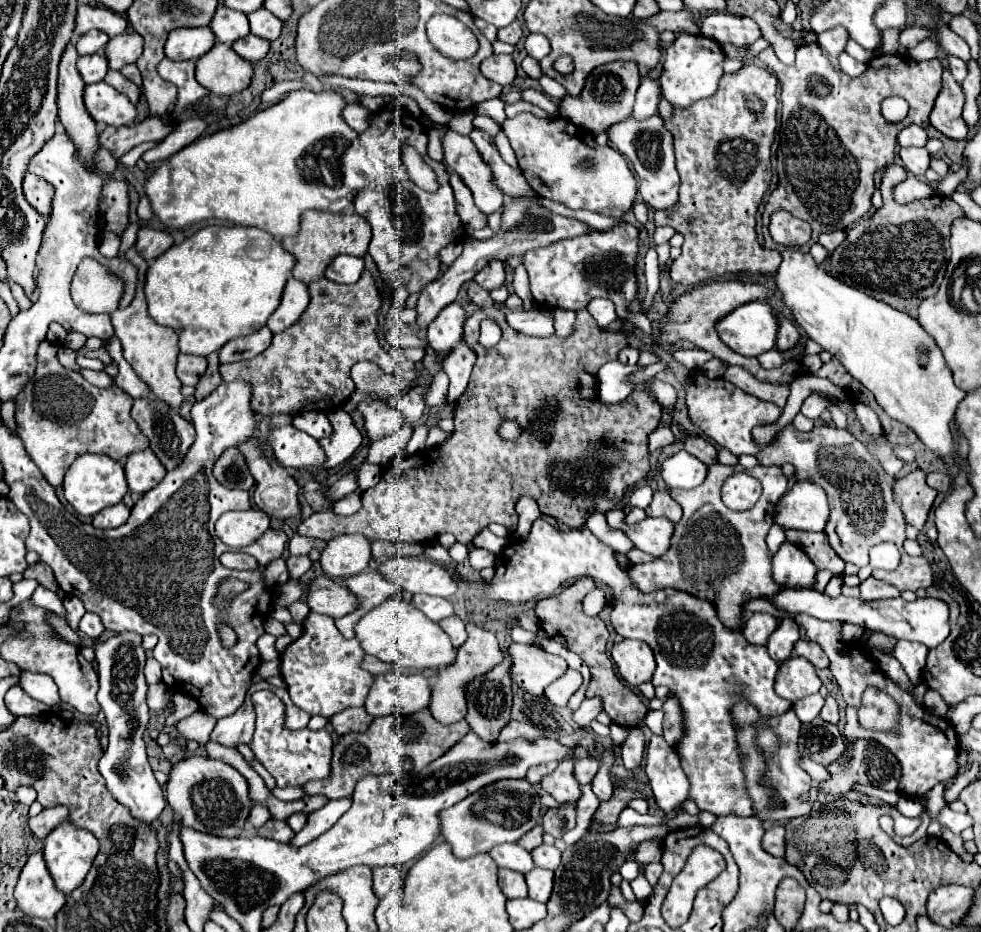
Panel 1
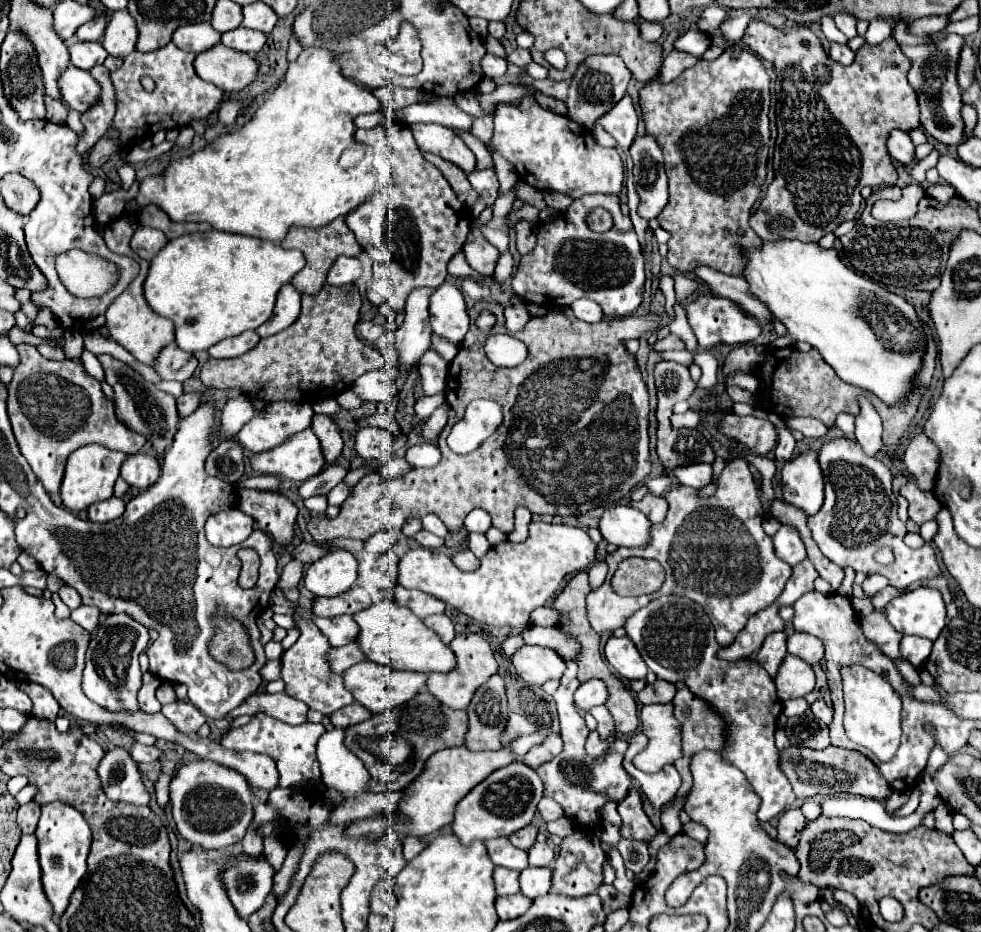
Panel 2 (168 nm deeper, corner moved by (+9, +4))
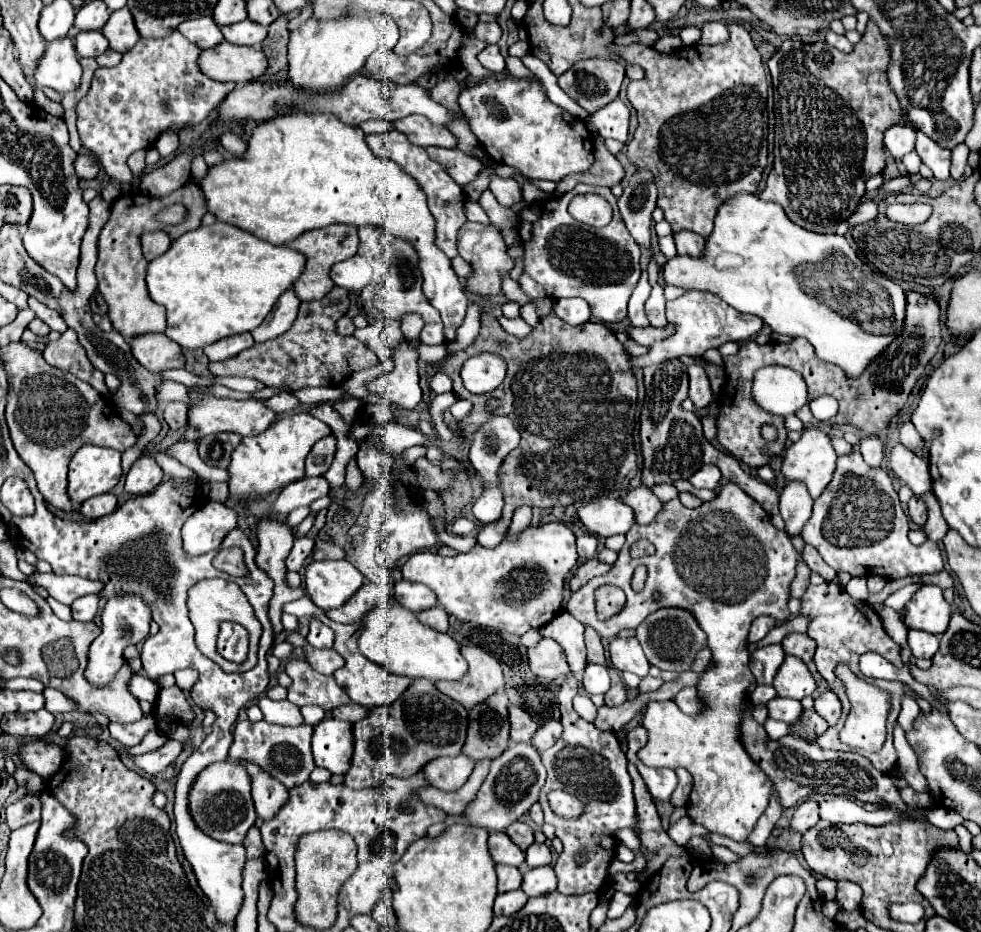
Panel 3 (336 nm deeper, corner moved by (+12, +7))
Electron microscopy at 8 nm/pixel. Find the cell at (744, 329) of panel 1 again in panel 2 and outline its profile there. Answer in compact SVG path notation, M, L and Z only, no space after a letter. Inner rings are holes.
M698 296L690 304L684 306L688 324L692 328L702 348L714 348L720 344L746 344L754 342L762 328L756 320L748 318L732 300L720 296Z

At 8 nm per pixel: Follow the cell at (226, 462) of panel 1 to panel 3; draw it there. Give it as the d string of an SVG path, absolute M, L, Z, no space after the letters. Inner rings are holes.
M217 433L207 435L199 443L199 457L211 467L227 469L231 463L231 453L239 445L241 435L237 433Z

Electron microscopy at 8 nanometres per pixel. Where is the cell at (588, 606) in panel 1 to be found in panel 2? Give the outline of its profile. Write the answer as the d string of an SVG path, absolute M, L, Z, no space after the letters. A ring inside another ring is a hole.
M596 562L596 564L592 564L592 568L588 570L592 588L598 588L598 586L604 582L604 578L606 578L606 572L608 572L608 564L606 564L606 562Z

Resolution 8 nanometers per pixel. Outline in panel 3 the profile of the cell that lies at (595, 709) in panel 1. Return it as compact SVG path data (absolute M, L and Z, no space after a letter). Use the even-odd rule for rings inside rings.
M587 665L583 673L583 689L587 695L605 695L611 687L609 673L603 665Z

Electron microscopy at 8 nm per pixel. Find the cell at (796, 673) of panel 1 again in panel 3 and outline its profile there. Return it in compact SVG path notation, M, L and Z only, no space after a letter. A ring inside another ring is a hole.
M787 655L775 675L773 687L779 697L803 699L805 695L811 695L815 691L815 679L799 657Z

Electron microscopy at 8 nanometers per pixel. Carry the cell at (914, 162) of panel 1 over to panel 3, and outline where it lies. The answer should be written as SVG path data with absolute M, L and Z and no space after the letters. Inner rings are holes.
M893 125L885 131L885 149L895 157L901 159L903 155L915 149L915 129L909 125Z

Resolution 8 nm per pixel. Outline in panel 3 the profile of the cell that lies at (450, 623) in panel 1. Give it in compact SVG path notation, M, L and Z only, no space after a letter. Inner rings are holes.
M437 605L437 607L433 607L433 609L427 609L427 611L417 613L417 619L419 619L419 621L423 621L425 625L429 625L431 629L441 631L441 633L445 633L445 631L447 631L447 627L449 627L447 611L445 611L441 605Z

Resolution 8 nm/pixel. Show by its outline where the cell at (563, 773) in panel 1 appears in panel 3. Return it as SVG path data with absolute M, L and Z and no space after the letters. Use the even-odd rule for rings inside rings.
M573 673L565 675L563 685L559 687L557 699L561 709L561 723L563 747L551 747L541 753L541 761L547 769L547 781L541 789L539 803L545 811L545 823L557 829L557 837L563 841L563 851L555 861L555 873L559 879L557 891L565 895L581 895L589 891L601 891L607 881L607 867L615 855L615 837L613 833L621 827L633 829L635 825L635 801L633 801L633 785L627 771L627 757L621 751L613 733L601 733L595 729L593 723L583 721L571 705L571 699L577 695L579 683ZM549 791L567 791L575 795L583 803L583 815L577 819L563 819L555 815L549 807L547 795ZM581 849L581 851L579 851ZM577 857L585 857L585 861L577 863Z

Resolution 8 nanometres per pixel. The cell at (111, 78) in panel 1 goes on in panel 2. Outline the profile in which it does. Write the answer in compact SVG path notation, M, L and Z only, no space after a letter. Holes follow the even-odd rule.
M94 66L90 70L92 78L96 78L96 82L102 88L100 100L98 104L94 104L94 108L88 108L86 114L82 114L82 124L84 124L84 134L78 138L76 142L76 150L78 154L86 154L90 152L90 148L108 134L112 118L114 118L114 110L116 110L116 102L114 102L114 88L110 84L108 78L108 70L106 66Z

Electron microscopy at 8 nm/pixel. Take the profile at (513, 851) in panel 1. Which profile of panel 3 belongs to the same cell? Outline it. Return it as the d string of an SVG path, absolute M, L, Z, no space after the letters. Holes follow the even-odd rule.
M489 833L489 853L495 863L521 867L525 861L525 853L505 835L505 833Z

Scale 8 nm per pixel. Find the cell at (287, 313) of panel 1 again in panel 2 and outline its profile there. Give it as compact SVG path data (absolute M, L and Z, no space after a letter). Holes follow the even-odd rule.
M286 284L278 292L274 314L260 328L256 328L256 334L260 338L268 338L272 334L278 334L280 330L294 324L298 314L300 314L300 292L292 284Z

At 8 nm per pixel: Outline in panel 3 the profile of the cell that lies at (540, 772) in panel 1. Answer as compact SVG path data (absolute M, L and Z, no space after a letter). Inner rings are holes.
M549 721L549 723L545 723L543 727L537 729L537 733L533 735L531 743L533 743L533 747L537 751L545 751L545 749L553 747L555 741L561 739L561 731L563 731L563 727L561 727L559 721Z

